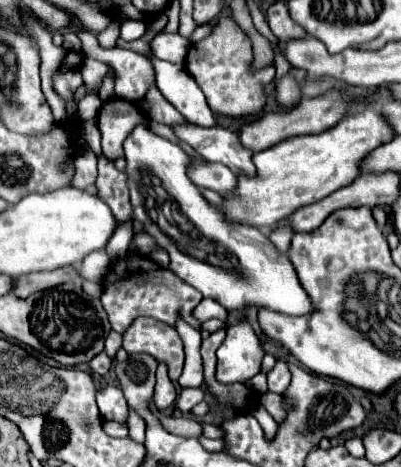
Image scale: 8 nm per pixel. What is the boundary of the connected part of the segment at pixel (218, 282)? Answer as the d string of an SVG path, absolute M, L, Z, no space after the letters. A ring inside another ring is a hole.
M139 123L125 139L123 149L133 215L167 249L171 257L169 269L181 281L193 285L203 297L215 299L229 311L241 311L249 305L263 305L287 315L305 315L311 311L311 301L299 285L289 257L281 255L259 229L225 221L203 199L199 187L187 177L187 153L179 145L151 133L145 123Z

